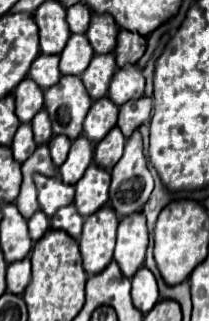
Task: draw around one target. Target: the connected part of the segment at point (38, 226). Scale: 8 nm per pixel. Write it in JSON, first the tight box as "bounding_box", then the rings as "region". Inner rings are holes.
{"bounding_box":[29,210,49,242],"region":[[[37,210],[31,218],[29,218],[29,236],[31,236],[31,240],[33,242],[37,242],[47,230],[49,230],[49,218],[41,212],[41,210]]]}

